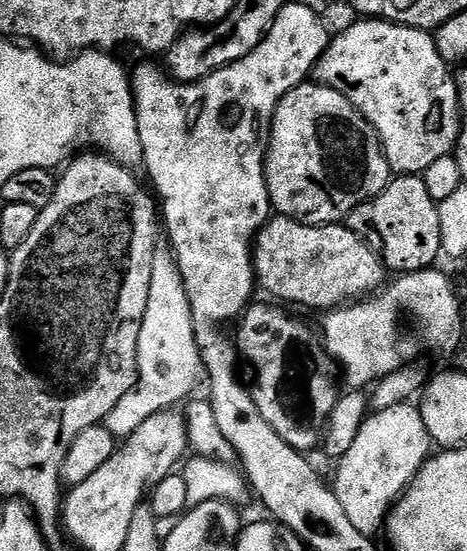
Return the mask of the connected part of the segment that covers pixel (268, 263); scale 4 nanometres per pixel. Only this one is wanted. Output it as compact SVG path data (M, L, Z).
M276 215L253 241L253 263L258 287L276 296L271 297L276 301L284 300L279 301L284 305L334 310L378 292L385 284L379 255L342 223L300 224L298 220Z

